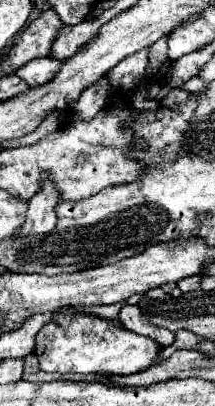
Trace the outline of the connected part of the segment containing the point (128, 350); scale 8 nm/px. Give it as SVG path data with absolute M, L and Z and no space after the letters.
M55 315L39 333L35 355L49 373L115 373L129 375L153 367L161 345L151 337L137 335L99 315Z

